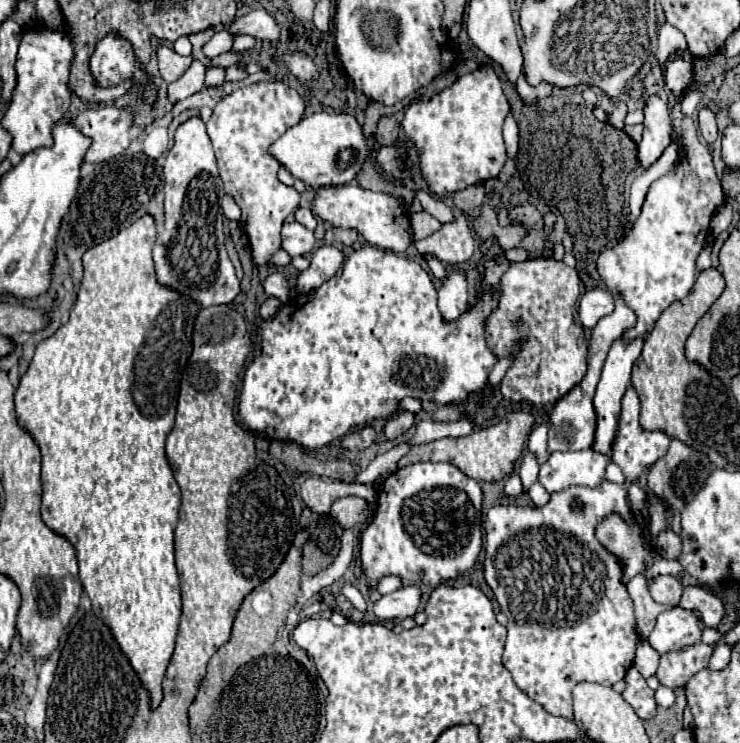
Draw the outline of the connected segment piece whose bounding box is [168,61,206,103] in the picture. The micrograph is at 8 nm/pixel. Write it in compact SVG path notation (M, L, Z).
M194 61L188 71L174 83L168 85L168 99L170 103L178 103L182 101L184 97L192 95L194 91L200 91L202 89L202 81L204 81L204 73L206 73L206 67L198 61Z

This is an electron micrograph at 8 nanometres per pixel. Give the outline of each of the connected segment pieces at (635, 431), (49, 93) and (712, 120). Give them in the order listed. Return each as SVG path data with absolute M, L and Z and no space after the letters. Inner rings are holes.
M632 387L626 389L626 395L622 399L622 423L620 423L620 431L618 431L618 439L614 443L614 449L612 449L612 461L618 463L618 467L622 469L626 481L624 483L610 483L608 479L604 479L598 487L570 487L566 491L560 491L560 493L552 493L550 501L544 505L544 507L530 507L530 506L517 506L517 505L496 505L488 511L486 515L486 521L484 521L484 529L486 529L486 559L484 559L484 577L486 577L486 583L492 587L494 595L496 595L496 601L500 603L500 609L502 613L508 615L508 637L506 637L506 647L504 647L504 655L502 655L502 663L504 667L512 673L514 677L514 683L534 701L538 701L548 713L552 715L562 715L562 717L568 717L572 719L572 687L580 681L594 681L594 683L600 683L600 685L608 685L612 687L616 681L620 681L626 671L632 667L632 657L636 655L636 645L640 643L640 635L638 635L638 629L636 629L636 615L634 615L634 605L632 605L632 597L628 595L626 591L626 583L624 583L624 563L614 555L614 553L608 553L608 549L604 549L604 545L596 539L596 525L612 515L612 513L618 513L628 525L634 523L634 515L632 515L632 507L630 507L630 499L628 499L628 487L638 481L638 477L650 469L666 451L668 451L668 445L670 445L670 439L666 433L662 431L644 431L638 423L638 415L640 415L640 401L638 401L638 395ZM574 503L582 503L582 509L574 509L572 505Z
M40 25L24 31L16 61L18 83L12 95L12 103L2 119L2 127L12 137L12 149L16 149L20 157L32 153L32 149L54 145L52 125L64 117L64 111L68 111L70 105L70 91L66 83L72 59L74 51L64 33L50 31Z
M702 109L698 113L698 127L700 135L704 137L706 143L714 143L718 139L718 125L716 125L716 115L710 109Z

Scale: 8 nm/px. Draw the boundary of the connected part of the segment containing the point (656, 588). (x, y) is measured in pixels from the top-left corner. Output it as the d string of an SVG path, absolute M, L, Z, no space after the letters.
M656 575L648 583L648 591L656 603L662 605L678 605L682 597L682 585L672 575Z

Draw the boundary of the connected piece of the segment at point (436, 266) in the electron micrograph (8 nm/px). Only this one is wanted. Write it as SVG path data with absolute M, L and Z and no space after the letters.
M428 255L428 257L426 257L426 261L428 261L430 271L434 273L434 277L436 277L436 279L440 279L440 281L444 281L444 277L448 275L448 273L446 273L446 267L444 267L436 257L432 257L432 255Z

